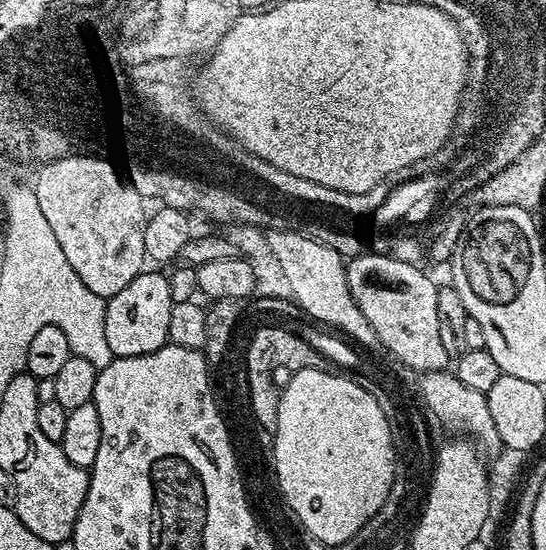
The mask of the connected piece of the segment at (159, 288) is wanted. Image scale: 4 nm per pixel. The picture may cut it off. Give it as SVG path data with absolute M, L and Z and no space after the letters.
M148 272L137 274L135 280L123 288L123 292L108 299L105 307L105 331L113 357L143 356L166 345L170 341L168 324L171 322L173 305L170 279L165 274Z

